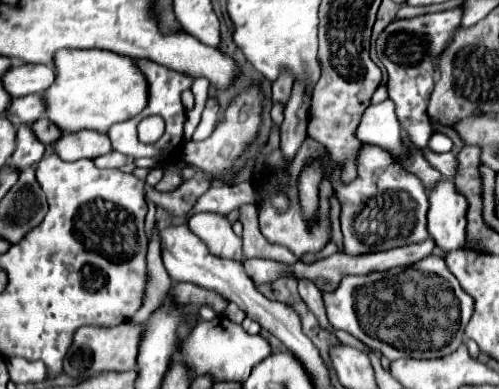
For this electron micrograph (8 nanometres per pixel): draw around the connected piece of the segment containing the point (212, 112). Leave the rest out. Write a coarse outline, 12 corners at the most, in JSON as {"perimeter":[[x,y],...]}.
{"perimeter":[[207,97],[192,140],[203,141],[219,121],[217,97]]}

